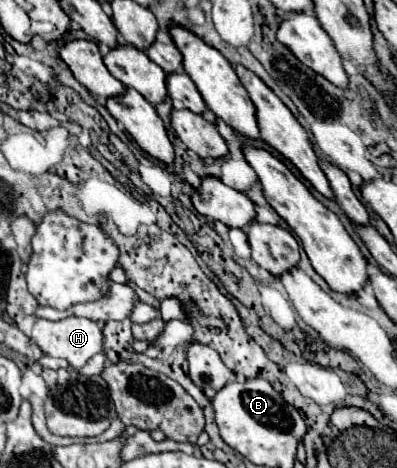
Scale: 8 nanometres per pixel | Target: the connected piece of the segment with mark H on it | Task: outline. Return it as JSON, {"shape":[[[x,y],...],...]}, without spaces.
{"shape":[[[38,318],[34,322],[30,338],[48,356],[52,356],[52,358],[64,358],[74,368],[82,368],[94,354],[104,352],[104,334],[102,334],[102,328],[98,326],[98,322],[94,322],[90,318],[64,318],[64,320],[58,320],[58,322]]]}

